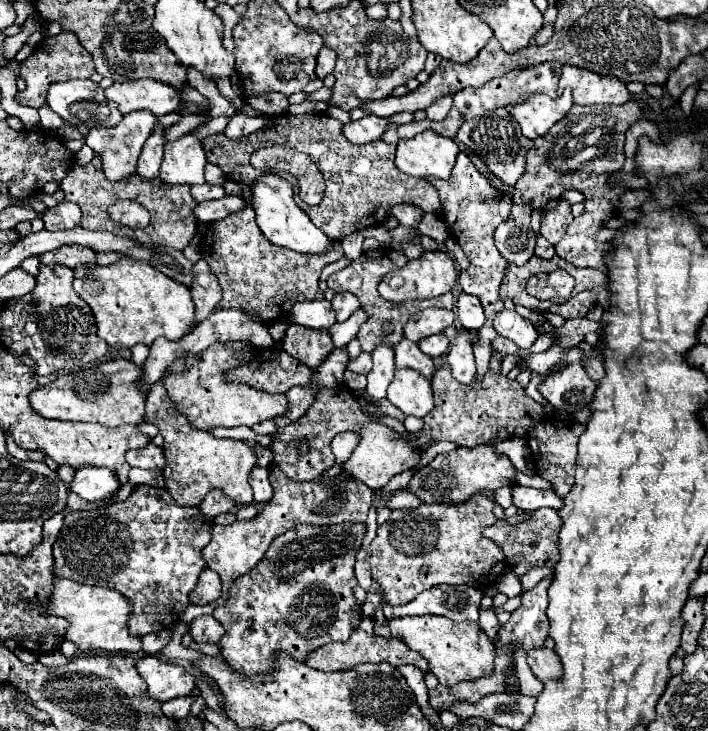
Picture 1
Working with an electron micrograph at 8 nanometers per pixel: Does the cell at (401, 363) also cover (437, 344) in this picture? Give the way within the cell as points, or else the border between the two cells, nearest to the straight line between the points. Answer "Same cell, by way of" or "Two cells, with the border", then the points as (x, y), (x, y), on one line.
Two cells, with the border (418, 344), (420, 346), (420, 349), (426, 355), (429, 355), (431, 358), (436, 360)

